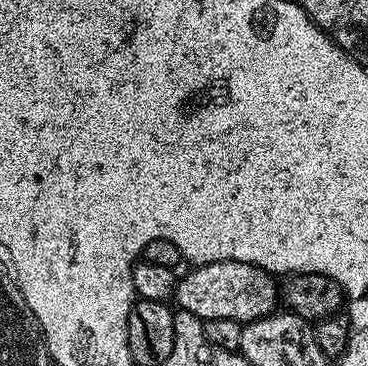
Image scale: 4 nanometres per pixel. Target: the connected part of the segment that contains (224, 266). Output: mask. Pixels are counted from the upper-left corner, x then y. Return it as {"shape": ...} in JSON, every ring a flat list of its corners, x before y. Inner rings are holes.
{"shape":[[218,261,196,265,190,271,192,273,178,278,173,301,176,306,179,304,178,308,182,312,197,315,203,322,209,319,233,319,240,323,256,321,276,312,280,304,281,289,276,278,256,265,240,261]]}

